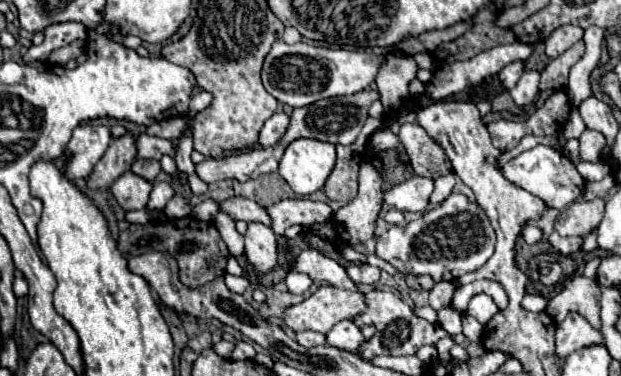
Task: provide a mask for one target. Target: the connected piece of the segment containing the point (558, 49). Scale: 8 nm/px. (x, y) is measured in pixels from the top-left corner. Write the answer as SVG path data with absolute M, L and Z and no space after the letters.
M562 25L558 27L546 41L546 55L548 57L560 57L566 49L570 49L576 41L580 41L584 35L584 29L582 27L576 27L576 25Z

